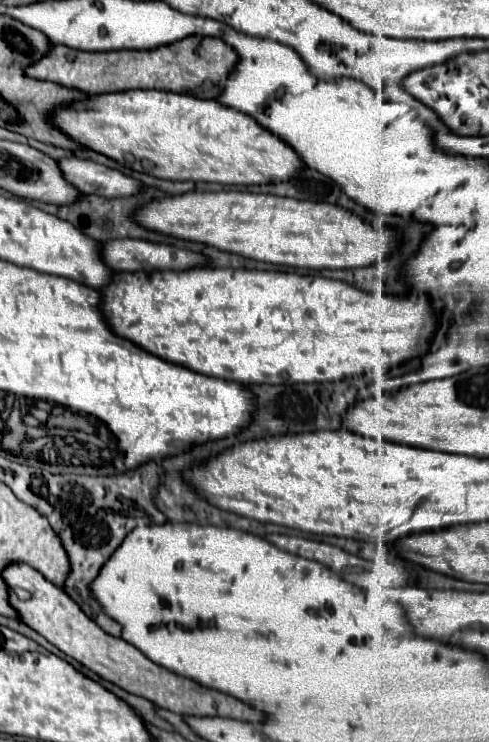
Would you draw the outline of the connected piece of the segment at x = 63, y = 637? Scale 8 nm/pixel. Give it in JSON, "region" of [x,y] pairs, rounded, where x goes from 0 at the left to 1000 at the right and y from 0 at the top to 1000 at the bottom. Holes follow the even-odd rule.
{"region":[[[18,759],[6,770],[2,778],[14,786],[14,799],[22,818],[39,826],[39,837],[88,856],[104,869],[112,869],[121,877],[133,883],[149,885],[202,912],[235,920],[239,926],[256,929],[260,934],[284,937],[305,942],[313,950],[329,956],[346,956],[366,964],[403,964],[403,966],[472,966],[472,969],[493,969],[493,972],[534,972],[534,961],[501,950],[497,945],[460,937],[452,931],[423,929],[382,912],[370,912],[313,891],[305,891],[280,872],[264,869],[252,861],[219,856],[198,840],[190,840],[166,821],[162,815],[137,805],[137,799],[96,783],[80,770],[51,759]],[[39,794],[55,796],[63,805],[59,807],[39,807]]]}

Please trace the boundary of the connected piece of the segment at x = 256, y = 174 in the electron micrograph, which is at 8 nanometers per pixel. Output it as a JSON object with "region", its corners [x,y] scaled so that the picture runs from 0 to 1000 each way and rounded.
{"region":[[[243,123],[243,125],[207,125],[207,128],[178,128],[174,136],[157,136],[157,142],[133,142],[133,147],[117,147],[117,171],[129,179],[141,179],[141,185],[149,185],[149,190],[166,190],[166,195],[174,195],[178,201],[207,206],[231,217],[239,217],[252,225],[325,239],[325,241],[346,241],[346,244],[423,244],[423,247],[452,247],[452,249],[534,249],[534,247],[562,247],[562,244],[587,244],[595,241],[616,225],[620,217],[607,212],[607,206],[583,195],[579,190],[571,190],[558,179],[550,179],[546,174],[538,174],[534,168],[526,168],[517,163],[517,158],[493,152],[493,150],[476,150],[464,147],[456,142],[448,142],[444,136],[419,136],[419,133],[399,133],[387,128],[362,128],[350,123]]]}

